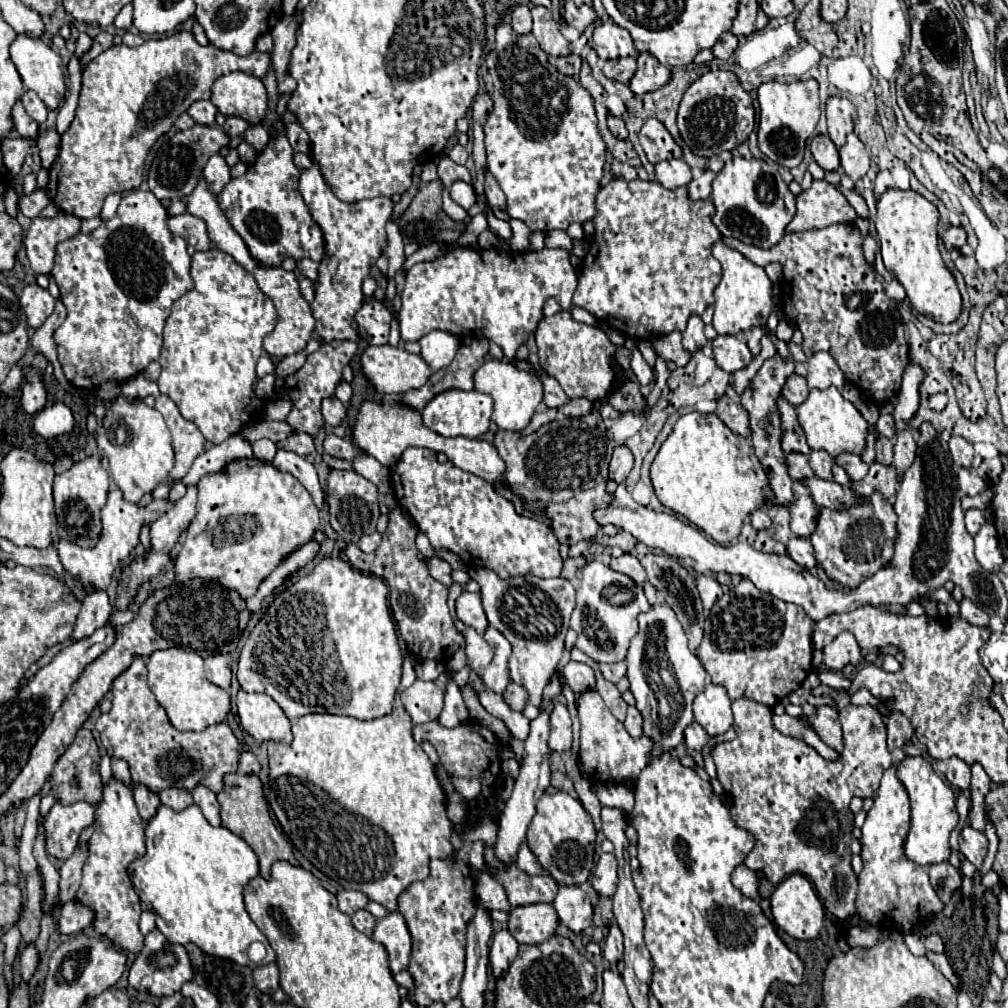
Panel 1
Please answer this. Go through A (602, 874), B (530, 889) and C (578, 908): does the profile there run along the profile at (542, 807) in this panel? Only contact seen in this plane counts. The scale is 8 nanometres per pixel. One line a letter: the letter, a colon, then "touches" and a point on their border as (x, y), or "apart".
A: touches (592, 869)
B: touches (552, 877)
C: touches (569, 885)

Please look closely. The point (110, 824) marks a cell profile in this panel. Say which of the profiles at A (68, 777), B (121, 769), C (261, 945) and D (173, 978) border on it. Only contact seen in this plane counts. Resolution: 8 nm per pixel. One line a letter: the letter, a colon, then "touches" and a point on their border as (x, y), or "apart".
A: touches (102, 796)
B: touches (121, 781)
C: touches (134, 860)
D: touches (142, 945)

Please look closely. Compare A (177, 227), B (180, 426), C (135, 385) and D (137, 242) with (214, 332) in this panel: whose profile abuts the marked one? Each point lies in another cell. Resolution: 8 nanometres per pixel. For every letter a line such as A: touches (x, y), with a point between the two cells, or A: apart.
A: touches (201, 251)
B: touches (183, 416)
C: touches (158, 387)
D: touches (172, 306)

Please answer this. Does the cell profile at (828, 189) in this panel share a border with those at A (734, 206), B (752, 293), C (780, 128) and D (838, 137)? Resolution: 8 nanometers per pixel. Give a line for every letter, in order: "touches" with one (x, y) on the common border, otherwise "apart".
A: touches (794, 214)
B: apart
C: apart
D: apart

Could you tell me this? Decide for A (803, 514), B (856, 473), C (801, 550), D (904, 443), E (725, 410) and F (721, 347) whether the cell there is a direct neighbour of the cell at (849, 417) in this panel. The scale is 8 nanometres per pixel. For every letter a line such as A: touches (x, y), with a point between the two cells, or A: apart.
A: apart
B: touches (848, 452)
C: apart
D: apart
E: apart
F: apart

